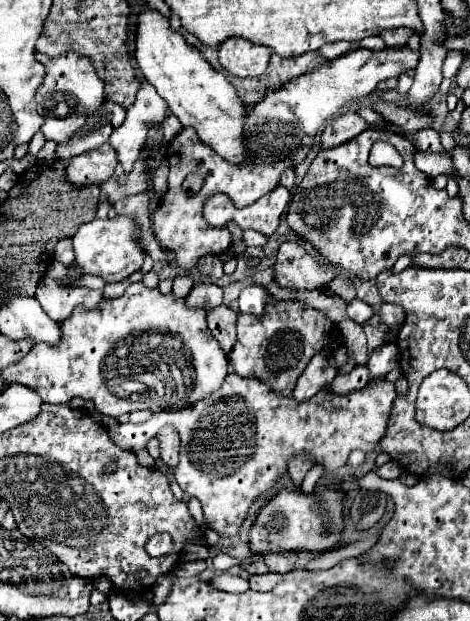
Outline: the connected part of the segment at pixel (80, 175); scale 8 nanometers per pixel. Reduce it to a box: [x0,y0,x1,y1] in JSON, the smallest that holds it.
[66,142,116,186]

